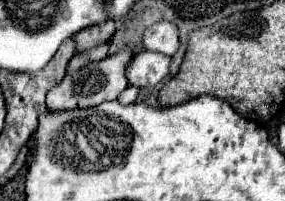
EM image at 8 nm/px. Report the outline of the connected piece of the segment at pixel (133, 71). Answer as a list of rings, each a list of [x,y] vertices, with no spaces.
[[[140,50],[132,64],[128,66],[128,82],[130,86],[138,88],[152,88],[156,86],[168,72],[170,72],[170,56],[160,52]]]

